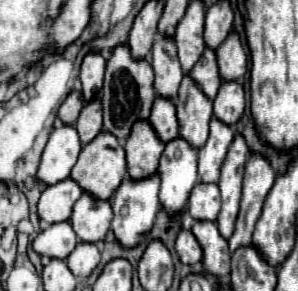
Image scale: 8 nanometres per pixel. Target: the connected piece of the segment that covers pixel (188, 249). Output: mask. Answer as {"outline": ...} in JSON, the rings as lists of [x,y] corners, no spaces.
{"outline":[[[180,230],[174,248],[182,264],[196,264],[202,260],[202,248],[190,230]]]}

